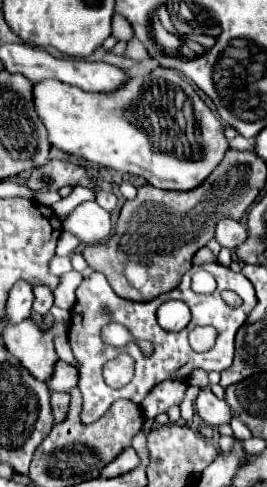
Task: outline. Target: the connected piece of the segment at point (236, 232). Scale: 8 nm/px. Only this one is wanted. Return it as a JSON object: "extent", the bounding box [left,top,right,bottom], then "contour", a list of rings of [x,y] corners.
{"extent":[217,219,247,249],"contour":[[[223,219],[217,223],[217,243],[227,249],[237,249],[247,239],[247,229],[233,219]]]}

